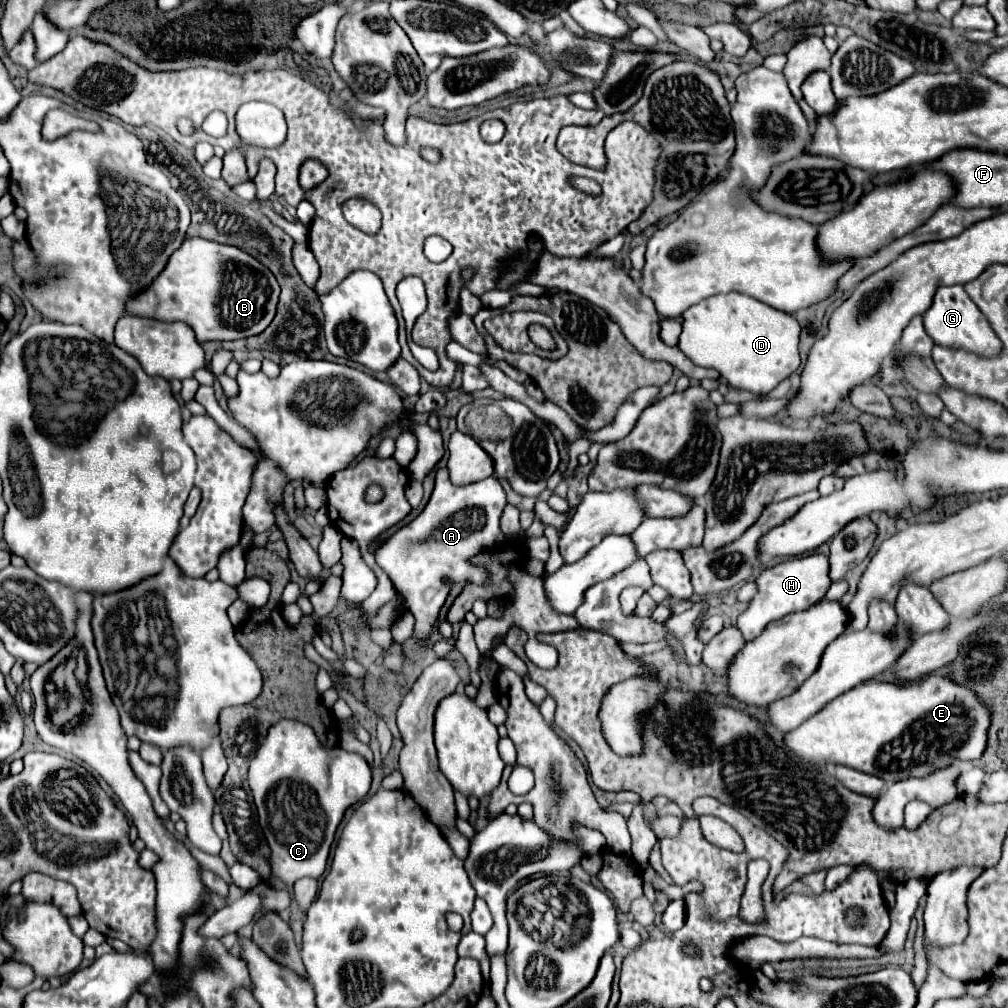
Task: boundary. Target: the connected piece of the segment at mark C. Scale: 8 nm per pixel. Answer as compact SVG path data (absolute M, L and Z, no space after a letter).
M280 720L276 722L256 752L254 760L248 768L248 784L252 790L252 798L258 810L258 818L264 830L264 836L272 850L272 876L280 878L286 884L294 884L298 878L314 876L320 878L326 870L326 860L330 854L330 846L334 842L336 828L340 826L344 812L364 800L370 790L372 772L366 760L358 754L346 752L344 748L326 748L320 744L318 736L310 726L304 726L296 720Z

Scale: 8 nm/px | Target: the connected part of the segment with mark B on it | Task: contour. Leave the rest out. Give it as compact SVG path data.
M186 238L182 248L178 248L178 252L170 256L170 264L166 266L166 272L162 272L162 276L158 276L158 280L146 292L140 292L134 300L130 300L128 314L130 316L138 314L162 322L184 322L194 330L198 342L238 340L238 338L260 334L272 322L276 314L278 296L280 296L280 286L274 274L244 250L218 244L212 240Z

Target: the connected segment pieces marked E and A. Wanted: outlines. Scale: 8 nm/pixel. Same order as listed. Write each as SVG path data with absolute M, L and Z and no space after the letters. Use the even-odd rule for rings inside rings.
M930 674L928 678L914 680L912 684L870 680L832 700L800 728L788 732L784 742L786 748L796 752L802 762L846 764L850 768L858 768L860 772L880 776L886 784L894 784L908 778L924 778L940 768L950 766L958 758L980 758L986 750L986 730L990 728L990 716L992 710L986 706L986 702L978 700L970 688L954 682L948 676ZM964 746L970 746L970 756L960 754Z
M447 468L438 469L436 486L422 514L410 524L396 530L374 552L378 566L392 580L396 594L402 598L406 612L414 616L412 638L424 644L432 634L442 604L450 594L450 582L486 584L490 572L484 566L474 566L470 560L482 548L502 546L506 536L500 530L500 514L506 506L506 494L496 476L466 486L454 486Z

